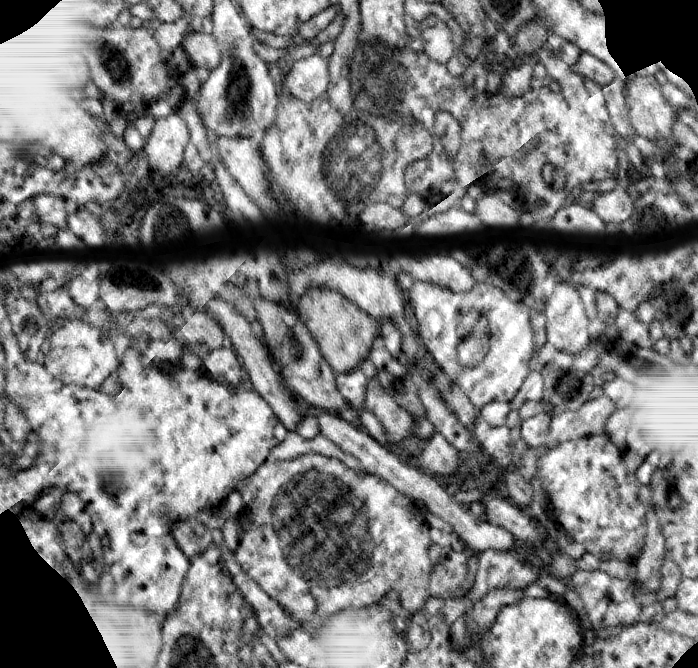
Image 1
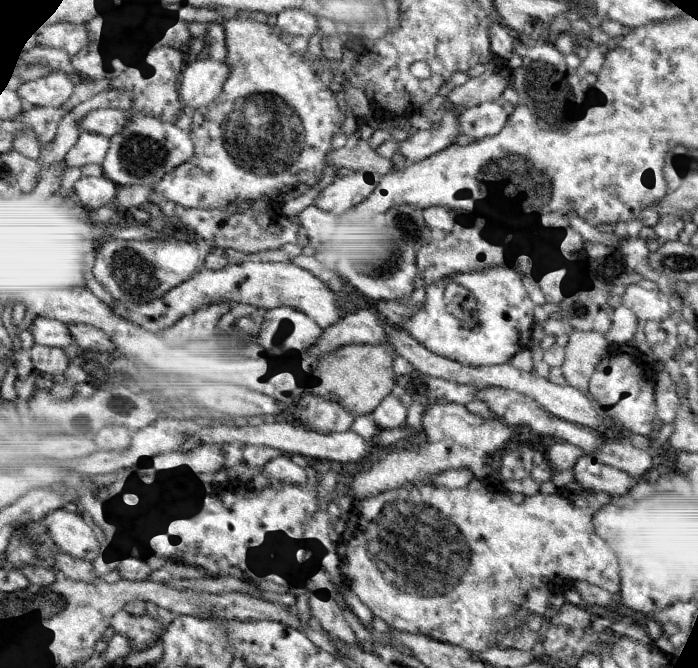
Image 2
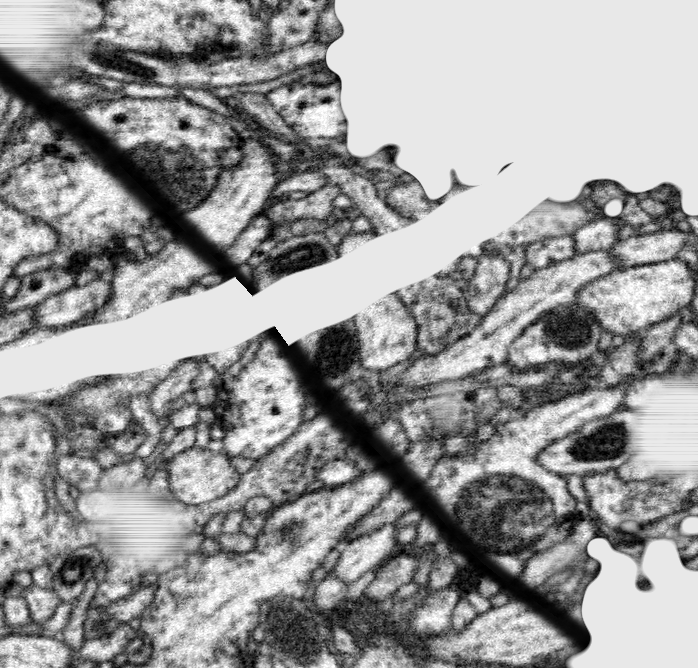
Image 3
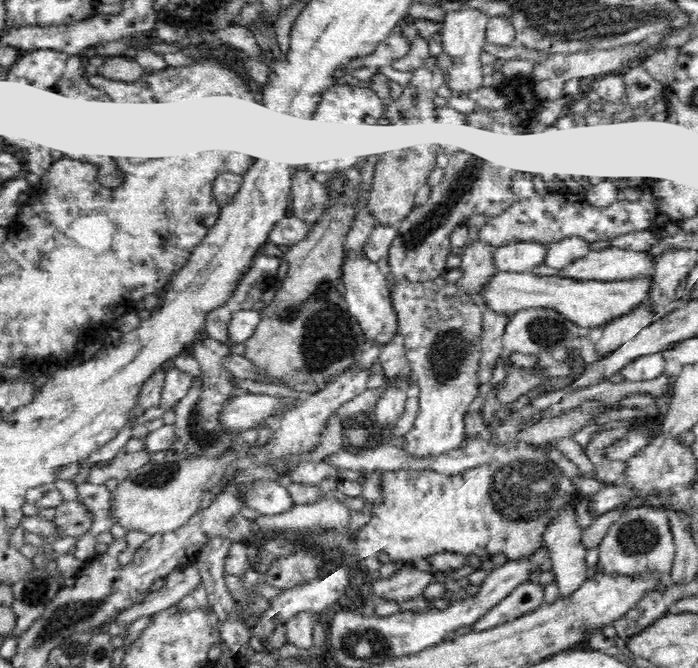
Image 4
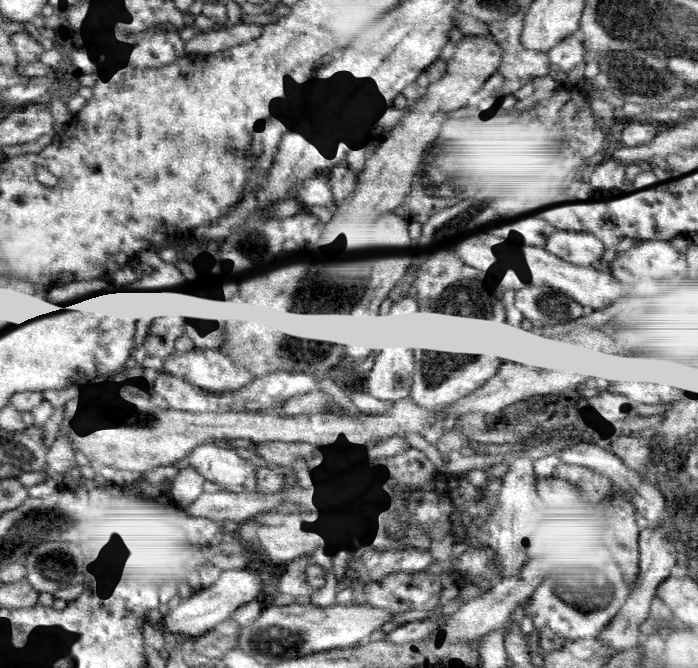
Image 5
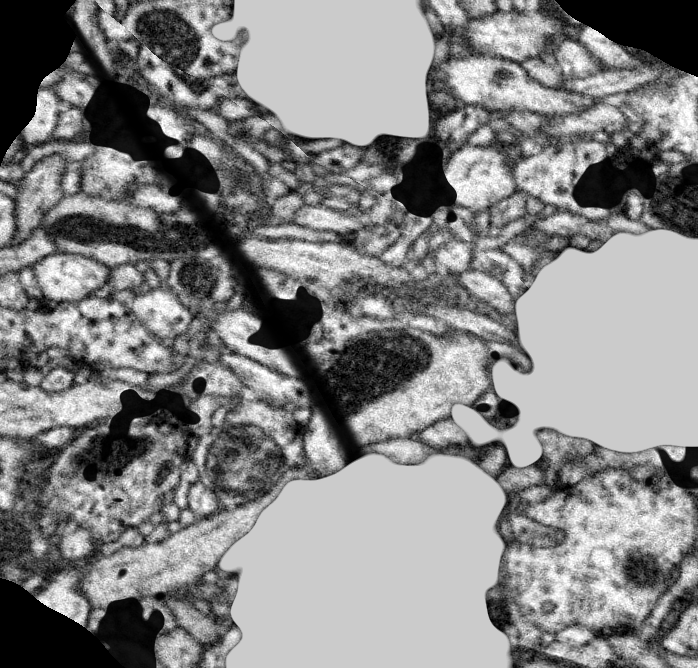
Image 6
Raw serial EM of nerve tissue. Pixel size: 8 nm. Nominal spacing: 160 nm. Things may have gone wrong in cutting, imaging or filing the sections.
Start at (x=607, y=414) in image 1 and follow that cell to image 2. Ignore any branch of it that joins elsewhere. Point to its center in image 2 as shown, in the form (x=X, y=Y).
(x=584, y=348)

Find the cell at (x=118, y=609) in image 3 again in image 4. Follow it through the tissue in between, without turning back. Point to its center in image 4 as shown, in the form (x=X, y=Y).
(x=182, y=581)

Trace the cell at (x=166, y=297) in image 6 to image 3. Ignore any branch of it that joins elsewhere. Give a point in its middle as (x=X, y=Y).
(x=598, y=235)

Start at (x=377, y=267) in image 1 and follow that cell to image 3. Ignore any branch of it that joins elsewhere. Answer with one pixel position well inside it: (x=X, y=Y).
(x=488, y=345)

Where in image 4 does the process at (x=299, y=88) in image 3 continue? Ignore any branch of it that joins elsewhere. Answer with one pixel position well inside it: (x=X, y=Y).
(x=348, y=111)

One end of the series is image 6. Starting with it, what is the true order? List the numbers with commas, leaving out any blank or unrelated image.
6, 5, 4, 3, 2, 1

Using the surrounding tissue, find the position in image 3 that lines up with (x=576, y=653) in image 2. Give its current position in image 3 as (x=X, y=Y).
(x=19, y=109)

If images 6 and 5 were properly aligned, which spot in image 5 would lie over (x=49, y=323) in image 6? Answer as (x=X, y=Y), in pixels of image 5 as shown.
(x=666, y=215)

